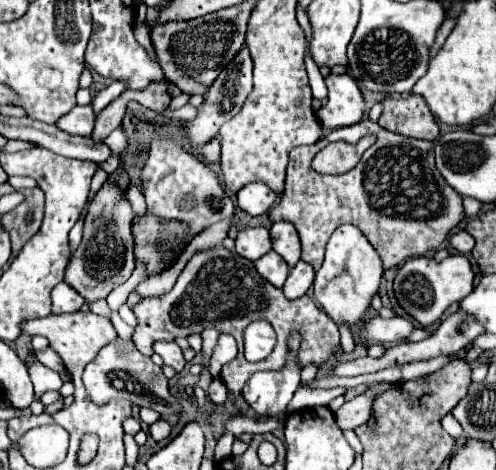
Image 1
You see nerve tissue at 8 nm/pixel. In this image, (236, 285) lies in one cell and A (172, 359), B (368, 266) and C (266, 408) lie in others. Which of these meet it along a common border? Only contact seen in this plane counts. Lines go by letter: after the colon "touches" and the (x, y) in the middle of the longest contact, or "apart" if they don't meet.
A: touches (158, 341)
B: touches (325, 313)
C: touches (274, 370)

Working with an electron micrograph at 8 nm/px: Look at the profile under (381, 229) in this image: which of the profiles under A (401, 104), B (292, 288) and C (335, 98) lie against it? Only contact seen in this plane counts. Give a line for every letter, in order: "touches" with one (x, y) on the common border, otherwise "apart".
A: touches (406, 135)
B: touches (308, 263)
C: touches (346, 125)

